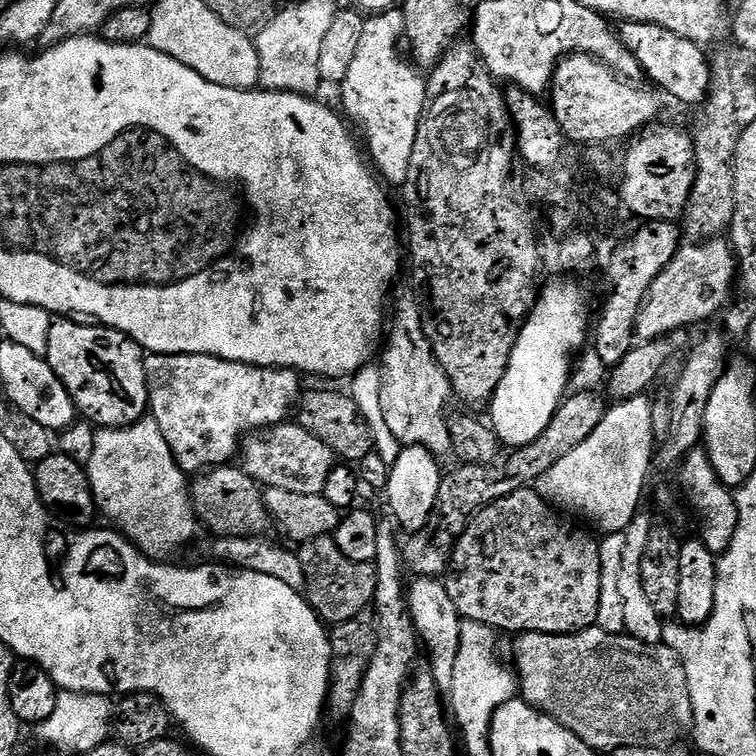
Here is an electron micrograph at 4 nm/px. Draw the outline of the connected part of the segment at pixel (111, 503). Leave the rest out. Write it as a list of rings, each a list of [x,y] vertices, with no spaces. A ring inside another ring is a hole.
[[[151,418],[139,420],[137,424],[131,424],[129,428],[102,428],[99,429],[94,438],[94,450],[90,456],[90,460],[86,465],[88,474],[88,481],[92,487],[92,493],[96,499],[97,509],[108,520],[113,520],[115,527],[119,529],[123,535],[127,536],[133,544],[137,545],[145,556],[151,558],[153,561],[160,562],[165,558],[172,558],[179,548],[184,548],[196,536],[196,528],[198,529],[198,521],[196,518],[196,511],[192,508],[192,494],[190,491],[190,480],[186,475],[180,463],[174,458],[174,454],[170,450],[170,446],[166,442],[166,438],[162,438],[162,430],[158,430],[158,422]]]

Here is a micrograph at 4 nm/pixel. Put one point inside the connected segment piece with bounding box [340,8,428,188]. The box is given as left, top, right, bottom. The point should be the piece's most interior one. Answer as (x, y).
(386, 96)

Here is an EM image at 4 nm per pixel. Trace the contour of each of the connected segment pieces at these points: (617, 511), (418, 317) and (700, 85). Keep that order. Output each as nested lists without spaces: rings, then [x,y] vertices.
[[[643,395],[613,403],[582,446],[570,450],[566,458],[539,476],[534,485],[537,494],[561,513],[572,518],[581,516],[583,523],[593,524],[588,526],[597,533],[623,532],[628,528],[641,511],[644,483],[648,471],[654,468],[654,407],[648,399]]]
[[[408,296],[396,300],[396,313],[391,313],[378,367],[382,374],[382,415],[386,426],[390,426],[390,434],[402,446],[419,446],[436,458],[447,457],[452,451],[452,430],[444,415],[454,393],[424,333],[421,305]]]
[[[624,22],[619,25],[620,41],[634,54],[641,73],[649,76],[668,96],[673,96],[680,104],[703,105],[712,89],[712,70],[705,49],[699,44],[682,38],[662,26]]]

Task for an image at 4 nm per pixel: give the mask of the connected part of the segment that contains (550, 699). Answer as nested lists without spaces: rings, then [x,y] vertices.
[[[595,626],[587,628],[585,632],[575,632],[573,636],[551,636],[541,632],[525,632],[517,640],[520,641],[516,644],[514,672],[518,677],[518,688],[522,693],[522,699],[532,708],[536,708],[539,712],[544,712],[550,718],[557,720],[570,734],[574,734],[582,742],[586,742],[586,746],[595,748],[597,753],[613,754],[620,747],[667,748],[679,741],[676,739],[679,738],[680,732],[686,731],[687,728],[689,731],[693,727],[692,699],[686,682],[686,670],[682,666],[680,655],[673,648],[664,647],[663,643],[644,644],[627,634],[618,636],[606,634],[606,630]]]

